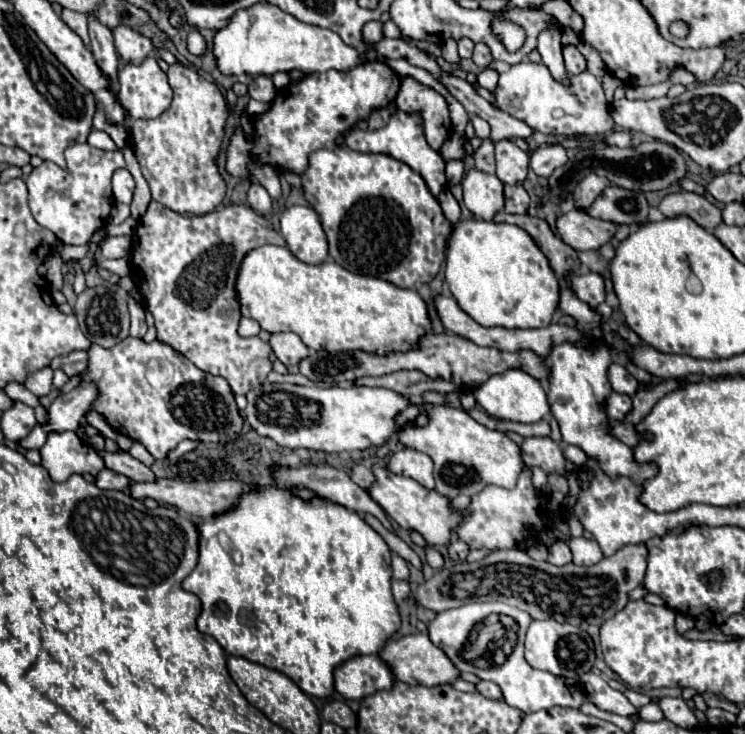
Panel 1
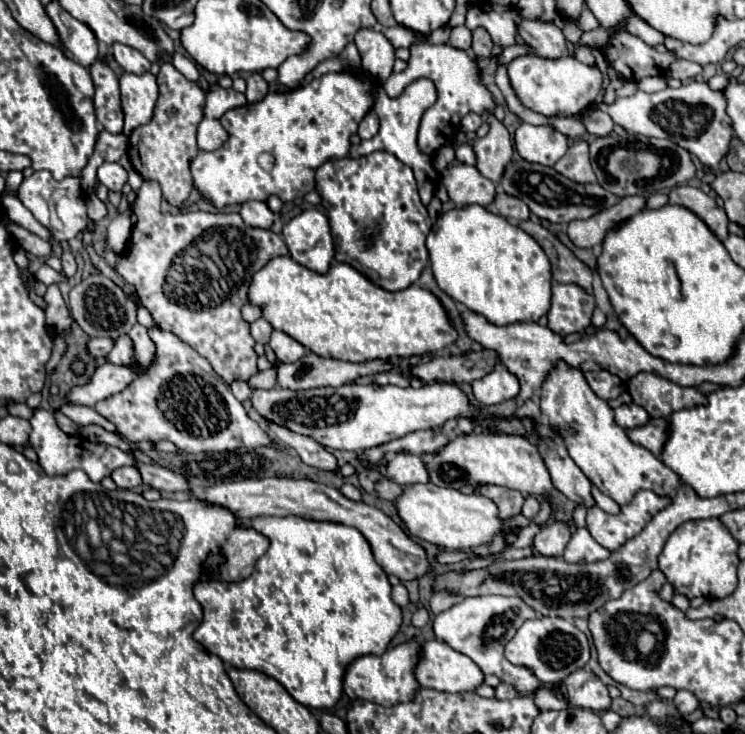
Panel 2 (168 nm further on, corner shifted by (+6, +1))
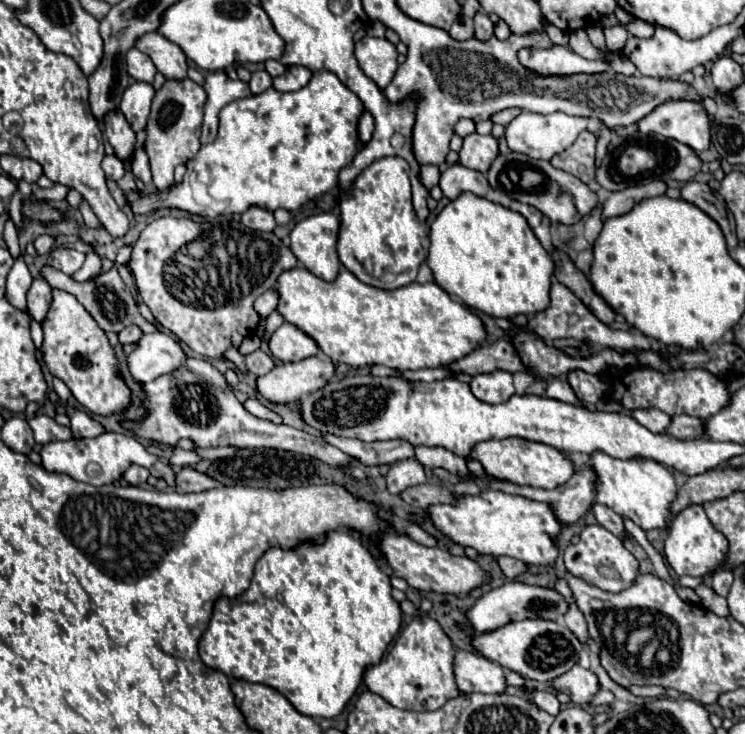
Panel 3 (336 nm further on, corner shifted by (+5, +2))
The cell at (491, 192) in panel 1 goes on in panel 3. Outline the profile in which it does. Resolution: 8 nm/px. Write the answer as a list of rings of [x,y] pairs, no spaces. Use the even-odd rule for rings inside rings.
[[[453,164],[441,174],[439,188],[443,190],[445,198],[455,200],[463,192],[473,192],[477,196],[485,196],[489,190],[489,184],[487,184],[485,174],[463,168],[461,164]]]

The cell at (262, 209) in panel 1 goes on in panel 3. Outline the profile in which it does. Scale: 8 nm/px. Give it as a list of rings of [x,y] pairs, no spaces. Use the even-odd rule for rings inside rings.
[[[249,208],[247,212],[241,214],[241,222],[257,232],[273,232],[273,228],[277,226],[273,212],[263,210],[263,208]]]

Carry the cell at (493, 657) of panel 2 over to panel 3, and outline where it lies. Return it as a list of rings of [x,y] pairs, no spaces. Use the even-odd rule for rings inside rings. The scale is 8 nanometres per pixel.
[[[507,582],[491,592],[483,594],[477,604],[469,610],[471,626],[477,632],[487,632],[491,628],[499,628],[511,620],[525,620],[525,618],[543,618],[543,620],[557,620],[557,616],[565,616],[569,610],[569,602],[553,588],[531,586],[523,582]]]

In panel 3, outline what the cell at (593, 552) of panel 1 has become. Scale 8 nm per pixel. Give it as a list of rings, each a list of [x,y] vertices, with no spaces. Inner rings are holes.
[[[599,524],[585,526],[579,536],[579,542],[569,544],[565,548],[563,560],[565,560],[565,568],[573,576],[583,578],[585,582],[589,582],[605,592],[613,592],[613,594],[631,588],[635,578],[639,576],[639,562],[635,560],[635,556],[623,546],[623,542],[617,536],[613,536]]]

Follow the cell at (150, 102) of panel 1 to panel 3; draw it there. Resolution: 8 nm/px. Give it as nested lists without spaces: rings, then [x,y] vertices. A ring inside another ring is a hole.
[[[135,82],[123,94],[123,100],[119,104],[119,112],[125,116],[125,120],[129,122],[129,126],[135,132],[143,130],[145,124],[147,124],[149,106],[151,106],[153,94],[155,94],[153,86],[151,84],[143,84],[143,82]]]

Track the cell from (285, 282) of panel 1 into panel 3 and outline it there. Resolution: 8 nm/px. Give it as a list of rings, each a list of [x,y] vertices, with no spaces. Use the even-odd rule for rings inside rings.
[[[297,266],[291,272],[283,272],[275,288],[281,296],[277,310],[283,314],[283,318],[295,324],[297,328],[301,328],[303,332],[307,332],[333,362],[349,364],[355,368],[371,366],[371,364],[383,364],[399,370],[439,368],[461,360],[463,356],[467,356],[487,340],[487,330],[481,318],[473,314],[467,306],[451,300],[451,296],[435,282],[427,282],[427,284],[411,282],[397,290],[381,290],[363,284],[347,268],[341,268],[335,282],[325,282],[313,276],[307,268]]]

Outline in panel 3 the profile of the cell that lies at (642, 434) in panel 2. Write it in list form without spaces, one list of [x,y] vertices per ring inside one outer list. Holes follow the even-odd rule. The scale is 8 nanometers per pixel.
[[[687,414],[675,416],[671,422],[671,428],[667,430],[667,434],[671,436],[679,436],[683,440],[691,440],[691,438],[699,438],[705,434],[705,420],[701,418],[693,418]]]

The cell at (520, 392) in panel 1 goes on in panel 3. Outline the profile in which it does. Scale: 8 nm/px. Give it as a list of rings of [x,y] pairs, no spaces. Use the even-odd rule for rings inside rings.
[[[495,370],[495,372],[489,372],[489,374],[473,376],[471,392],[479,400],[483,400],[487,404],[507,402],[515,394],[513,376],[509,372],[503,372],[503,370]]]

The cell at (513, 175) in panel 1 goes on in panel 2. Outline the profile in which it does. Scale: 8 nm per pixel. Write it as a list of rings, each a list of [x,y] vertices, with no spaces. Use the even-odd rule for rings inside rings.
[[[486,111],[484,119],[490,125],[490,131],[486,137],[474,141],[474,151],[478,157],[476,169],[490,181],[500,181],[506,165],[512,161],[514,155],[512,137],[492,111]]]

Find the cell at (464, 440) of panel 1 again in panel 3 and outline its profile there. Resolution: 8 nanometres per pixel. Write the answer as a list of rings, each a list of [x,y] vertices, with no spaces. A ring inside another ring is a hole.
[[[503,438],[503,440],[485,440],[479,442],[473,452],[469,454],[469,458],[475,458],[483,464],[485,472],[497,480],[509,480],[515,484],[527,484],[527,486],[535,486],[535,488],[557,488],[559,484],[565,484],[573,472],[573,460],[547,444],[541,442],[531,442],[531,440],[523,440],[523,438]]]

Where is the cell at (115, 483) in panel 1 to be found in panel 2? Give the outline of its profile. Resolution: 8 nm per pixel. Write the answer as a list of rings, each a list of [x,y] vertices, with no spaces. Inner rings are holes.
[[[120,467],[120,469],[116,469],[110,477],[114,479],[114,483],[116,483],[120,489],[136,489],[138,485],[142,485],[140,473],[138,473],[134,467]]]

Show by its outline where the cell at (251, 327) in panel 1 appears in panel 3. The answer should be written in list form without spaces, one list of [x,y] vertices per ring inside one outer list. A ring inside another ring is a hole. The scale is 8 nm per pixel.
[[[269,288],[255,300],[255,310],[259,312],[259,316],[269,316],[277,308],[277,304],[279,304],[279,294],[275,288]]]

